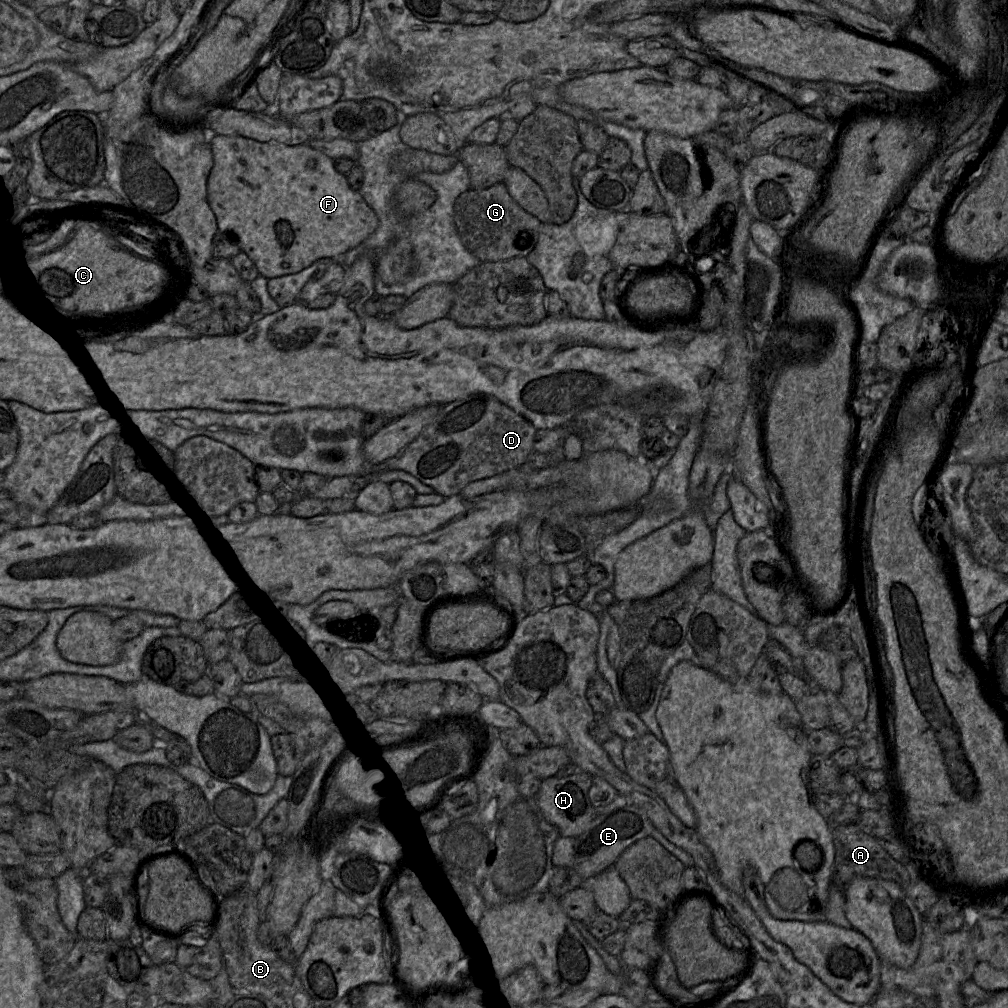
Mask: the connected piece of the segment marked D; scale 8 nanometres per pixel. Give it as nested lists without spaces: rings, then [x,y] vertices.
[[[472,393],[441,406],[438,414],[406,447],[381,464],[376,471],[404,470],[444,497],[459,494],[472,481],[488,478],[522,466],[533,451],[537,429],[523,416],[488,393]]]

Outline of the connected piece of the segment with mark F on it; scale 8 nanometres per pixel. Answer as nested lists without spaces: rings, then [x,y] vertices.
[[[210,134],[210,146],[214,165],[207,181],[207,199],[216,216],[218,230],[224,232],[231,240],[234,240],[236,235],[241,251],[249,256],[256,265],[260,275],[267,279],[298,273],[309,267],[316,260],[324,257],[342,257],[346,252],[360,245],[378,227],[378,218],[376,214],[368,206],[359,191],[354,191],[350,187],[346,176],[336,171],[334,161],[321,151],[312,148],[307,143],[291,146],[277,141],[260,142],[244,136]]]

